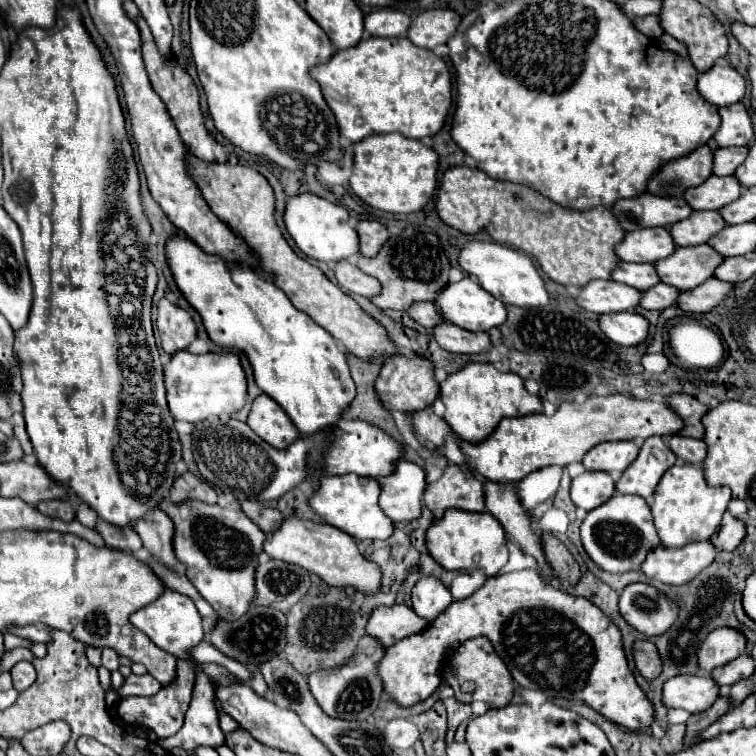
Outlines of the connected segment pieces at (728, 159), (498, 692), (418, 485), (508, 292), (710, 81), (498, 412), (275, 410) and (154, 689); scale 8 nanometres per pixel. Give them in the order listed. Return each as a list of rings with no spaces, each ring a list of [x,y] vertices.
[[[740,146],[740,148],[732,148],[732,150],[718,148],[714,152],[714,174],[716,176],[734,174],[746,156],[748,156],[748,146]]]
[[[482,636],[464,642],[460,650],[456,650],[456,654],[442,664],[440,674],[454,688],[454,696],[466,704],[482,700],[490,708],[504,708],[510,704],[514,696],[510,670],[504,666],[502,658],[492,648],[492,642],[488,642],[488,638],[482,638]]]
[[[396,462],[392,474],[380,476],[380,508],[392,522],[414,522],[422,510],[424,470],[412,462]]]
[[[468,242],[458,258],[462,270],[476,276],[480,286],[484,286],[490,294],[494,294],[504,304],[514,306],[546,306],[548,304],[548,290],[544,290],[544,278],[538,272],[532,258],[520,250],[514,250],[504,244],[496,242]]]
[[[716,64],[704,74],[700,74],[698,92],[714,106],[728,106],[744,98],[746,80],[732,66]]]
[[[470,362],[462,370],[450,374],[444,382],[440,382],[440,398],[446,406],[444,420],[462,440],[468,442],[484,440],[504,416],[516,418],[542,412],[540,398],[526,392],[524,382],[518,374],[504,374],[486,362]]]
[[[260,394],[252,402],[248,426],[274,448],[286,448],[300,436],[288,414],[280,408],[280,404],[266,394]]]
[[[130,674],[130,678],[126,678],[124,686],[120,688],[120,696],[152,696],[158,694],[160,688],[162,684],[156,682],[156,678],[152,678],[150,674],[144,676]]]

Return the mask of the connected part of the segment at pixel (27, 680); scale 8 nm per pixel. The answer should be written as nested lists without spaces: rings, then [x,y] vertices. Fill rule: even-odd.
[[[26,660],[14,664],[14,668],[10,670],[10,674],[12,674],[12,680],[14,680],[14,688],[16,688],[18,692],[26,690],[26,688],[32,686],[34,680],[36,680],[36,670],[34,670],[32,662],[26,662]]]

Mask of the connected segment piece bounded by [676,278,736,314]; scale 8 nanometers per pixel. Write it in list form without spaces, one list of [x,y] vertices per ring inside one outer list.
[[[710,278],[702,286],[682,292],[678,296],[676,306],[686,312],[694,312],[694,314],[710,312],[734,290],[734,286],[736,284],[732,282],[720,282],[720,278]]]

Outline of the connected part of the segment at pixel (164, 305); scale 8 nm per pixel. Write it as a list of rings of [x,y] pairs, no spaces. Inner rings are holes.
[[[166,298],[158,302],[156,326],[160,332],[162,348],[168,354],[186,350],[186,346],[196,338],[196,324],[190,314]]]

